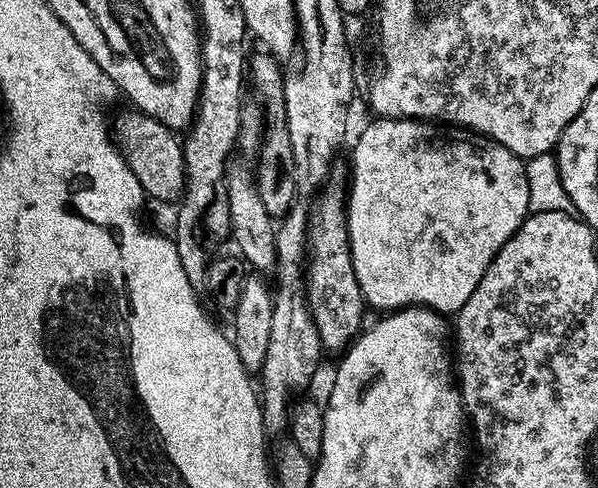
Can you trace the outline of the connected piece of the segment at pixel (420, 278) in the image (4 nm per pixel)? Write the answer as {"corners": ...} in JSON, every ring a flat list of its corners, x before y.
{"corners":[[379,117,373,118,374,122,363,131,354,145,354,154,351,161,348,161,349,170,352,176,348,181,348,200,346,203,346,222,350,232,350,254,352,265,356,271,356,279,360,283,362,298,371,310,382,309,381,311,397,311,411,307,423,309,434,309,443,315,457,314,458,310,468,303,468,295,476,291,484,271,492,263,496,251,512,239,512,235,522,222,526,220,531,212,529,207,528,177,525,174,526,161,517,157,508,147,493,143,482,143,477,145,474,141,453,141,450,137,441,137,438,134,439,126,428,121,416,121,412,117]]}

